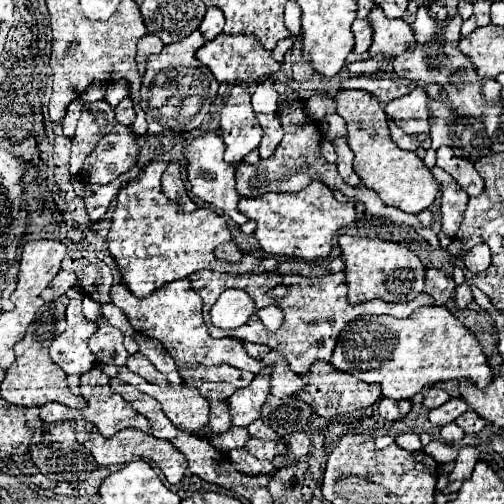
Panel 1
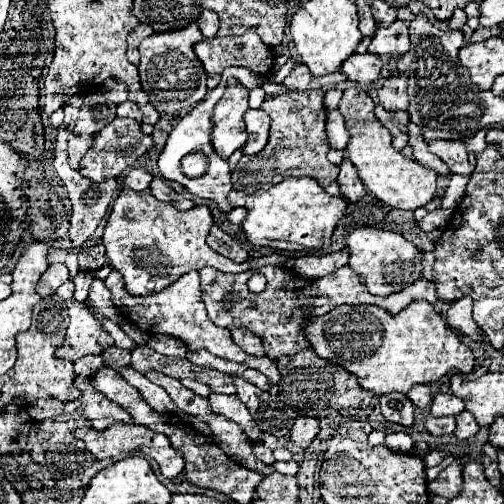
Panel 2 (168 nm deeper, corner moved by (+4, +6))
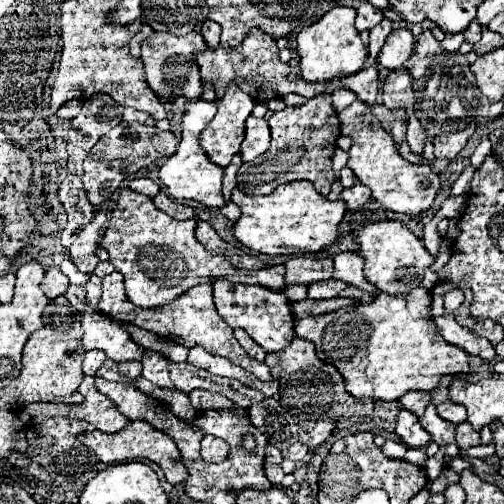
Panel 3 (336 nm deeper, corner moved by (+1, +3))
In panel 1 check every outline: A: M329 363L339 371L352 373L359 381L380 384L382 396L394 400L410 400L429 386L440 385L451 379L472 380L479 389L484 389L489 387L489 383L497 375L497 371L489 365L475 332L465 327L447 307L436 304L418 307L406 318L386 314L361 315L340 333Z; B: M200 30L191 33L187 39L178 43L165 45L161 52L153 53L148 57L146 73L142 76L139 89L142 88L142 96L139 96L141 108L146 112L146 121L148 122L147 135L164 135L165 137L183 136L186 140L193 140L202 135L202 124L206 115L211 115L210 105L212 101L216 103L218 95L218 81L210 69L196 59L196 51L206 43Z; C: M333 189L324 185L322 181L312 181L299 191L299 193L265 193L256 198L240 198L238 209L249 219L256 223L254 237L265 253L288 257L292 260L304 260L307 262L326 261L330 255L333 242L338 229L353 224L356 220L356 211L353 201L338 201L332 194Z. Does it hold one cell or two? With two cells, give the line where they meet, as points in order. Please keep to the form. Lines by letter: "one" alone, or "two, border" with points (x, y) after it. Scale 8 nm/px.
A: one
B: one
C: one

